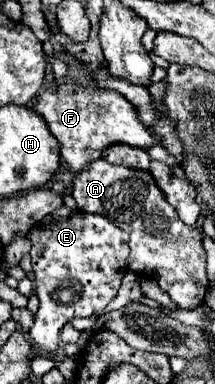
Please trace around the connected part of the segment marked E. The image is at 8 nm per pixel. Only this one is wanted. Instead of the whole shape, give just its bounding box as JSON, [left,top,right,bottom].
[29,206,129,354]

